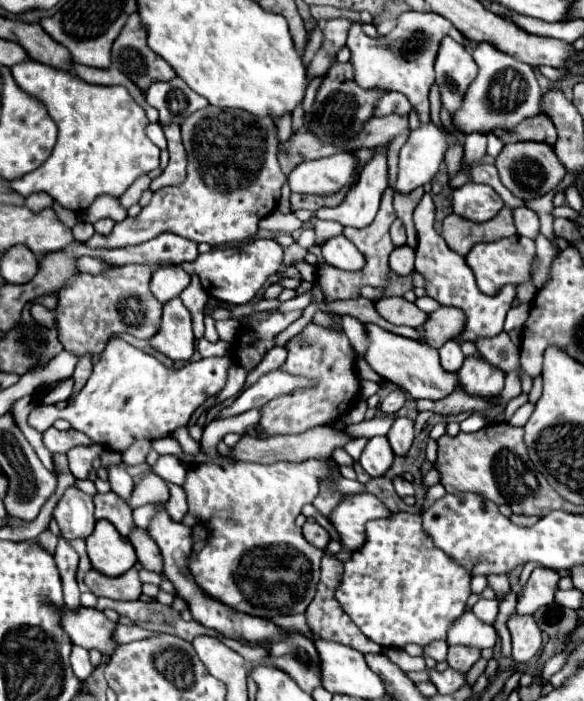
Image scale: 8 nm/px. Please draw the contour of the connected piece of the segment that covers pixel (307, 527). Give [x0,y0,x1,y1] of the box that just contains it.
[302,523,330,549]

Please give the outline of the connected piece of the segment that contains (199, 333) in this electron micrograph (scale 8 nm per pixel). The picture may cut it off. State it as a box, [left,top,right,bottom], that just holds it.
[180,277,206,339]

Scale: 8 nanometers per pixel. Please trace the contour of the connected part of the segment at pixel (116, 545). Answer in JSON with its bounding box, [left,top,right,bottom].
[86,521,136,577]

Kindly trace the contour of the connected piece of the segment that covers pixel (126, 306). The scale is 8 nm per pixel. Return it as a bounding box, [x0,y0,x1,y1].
[58,265,162,357]

